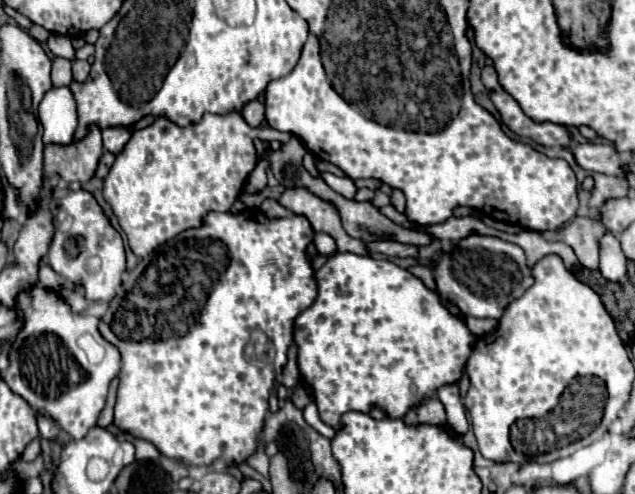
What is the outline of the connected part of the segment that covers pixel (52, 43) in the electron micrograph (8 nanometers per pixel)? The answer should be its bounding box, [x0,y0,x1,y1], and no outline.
[46,34,75,60]

